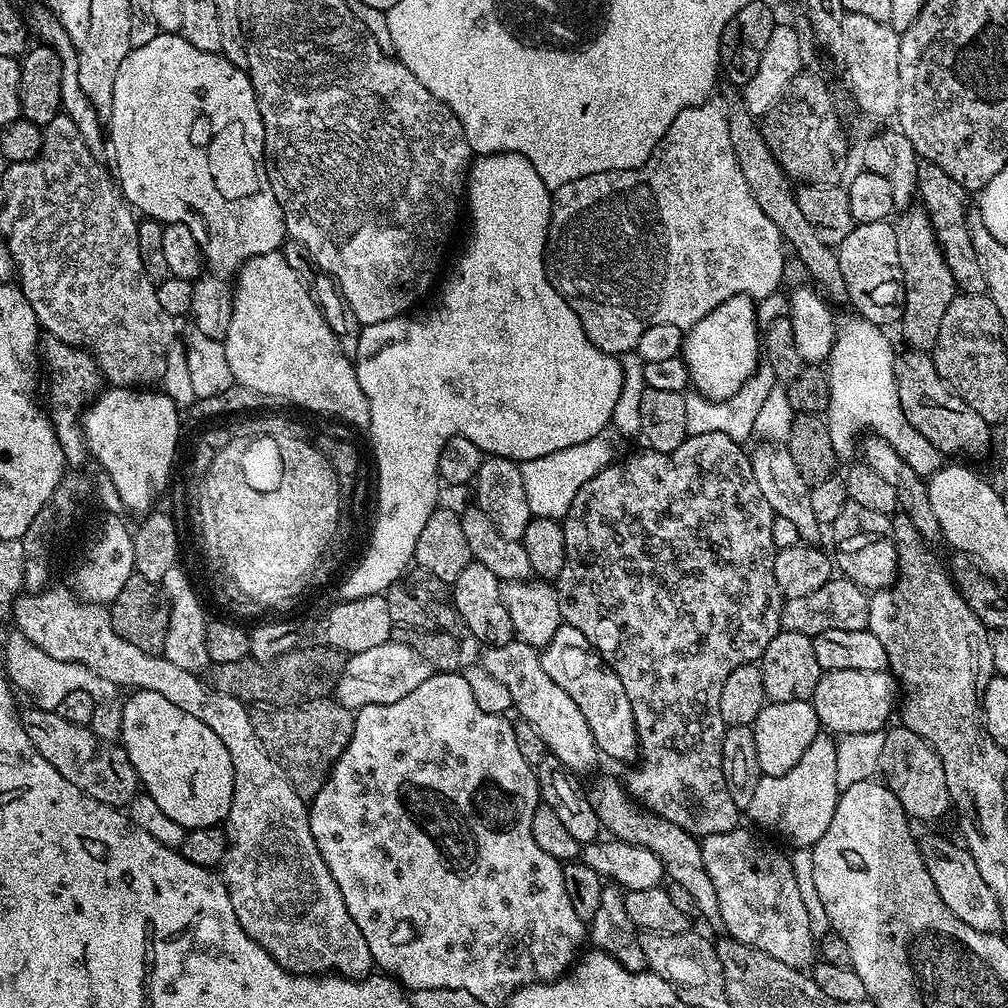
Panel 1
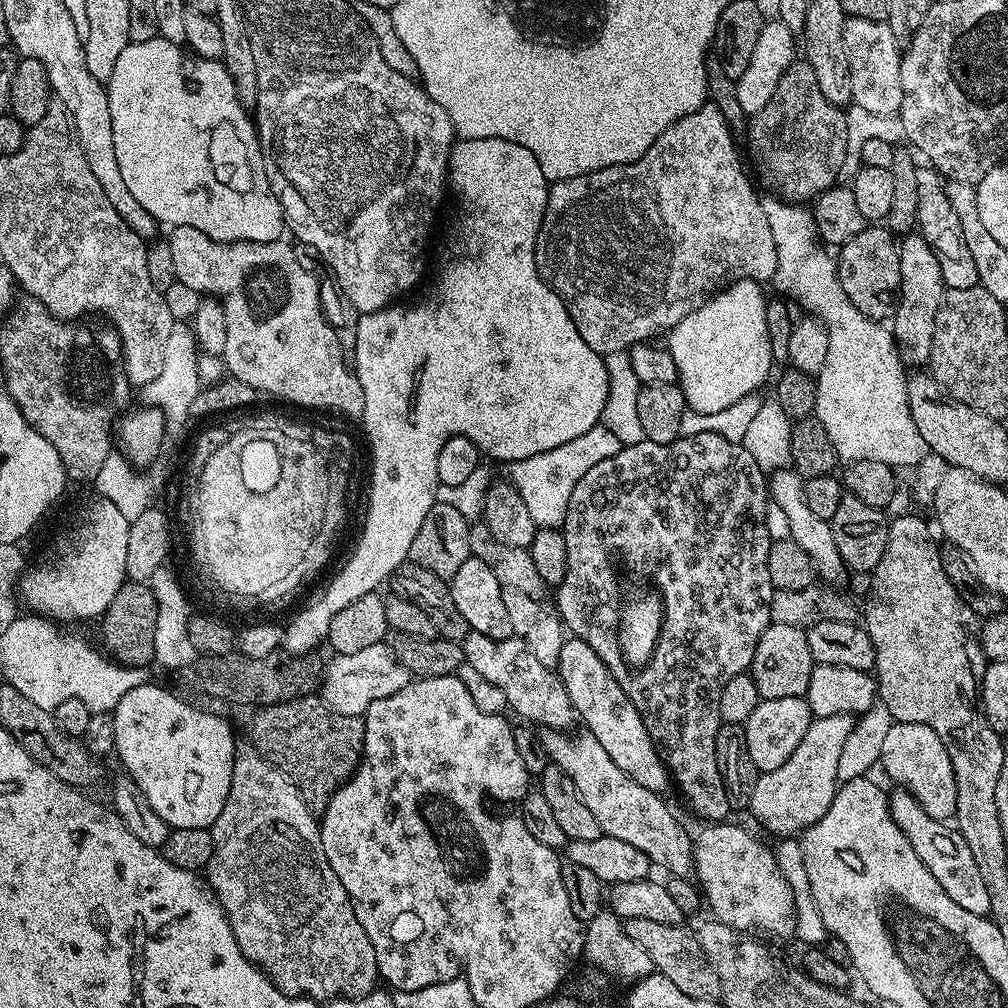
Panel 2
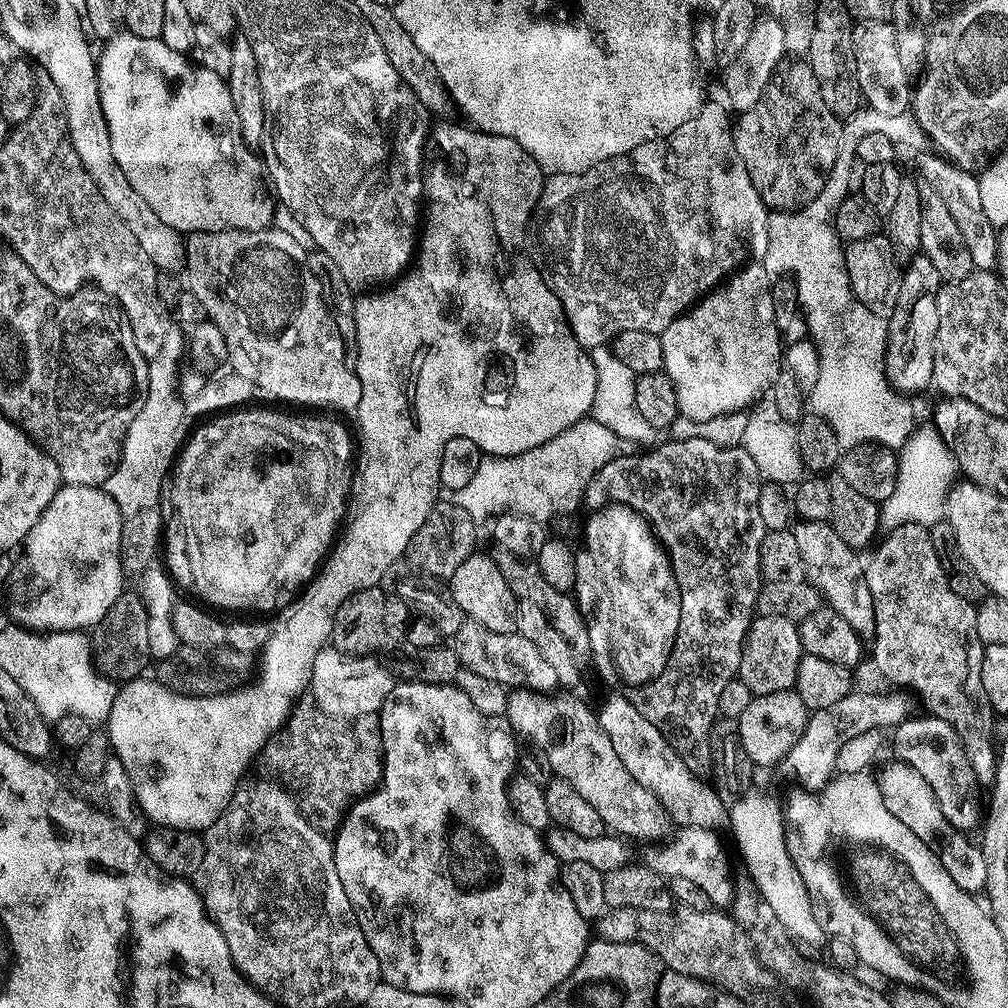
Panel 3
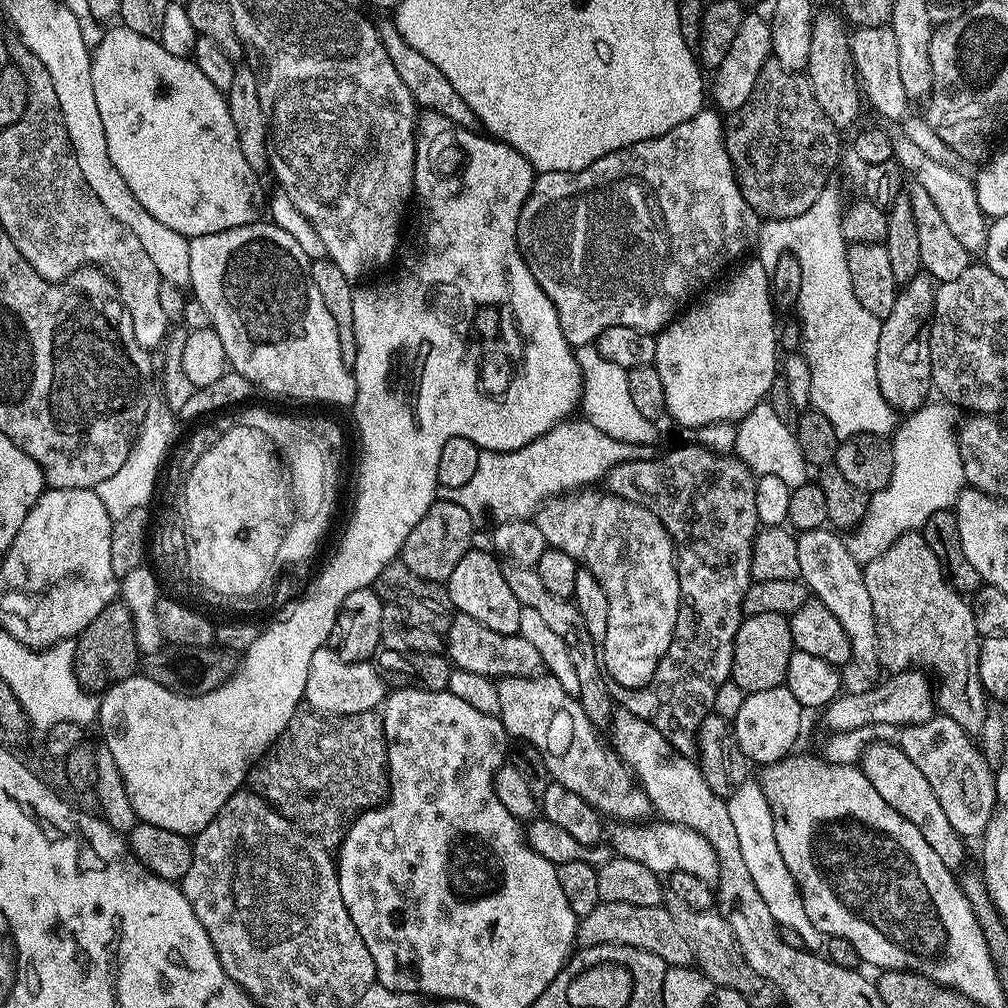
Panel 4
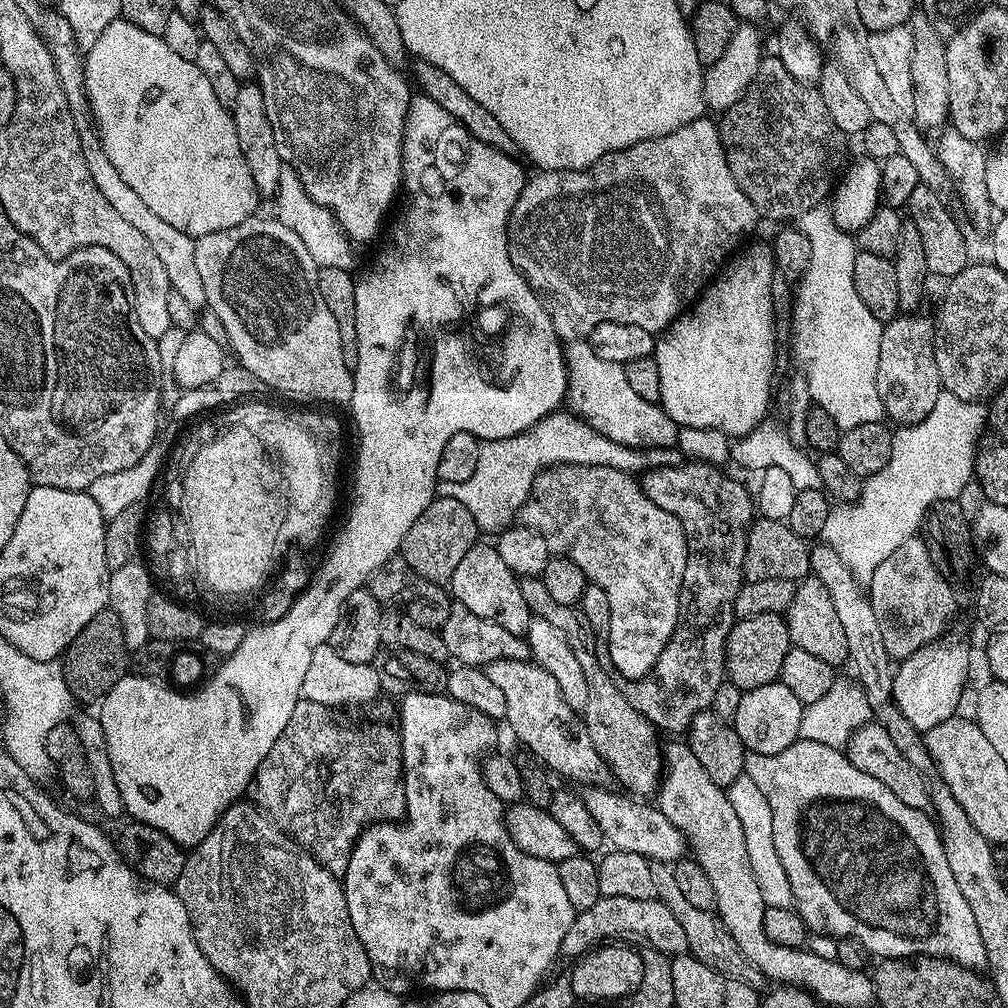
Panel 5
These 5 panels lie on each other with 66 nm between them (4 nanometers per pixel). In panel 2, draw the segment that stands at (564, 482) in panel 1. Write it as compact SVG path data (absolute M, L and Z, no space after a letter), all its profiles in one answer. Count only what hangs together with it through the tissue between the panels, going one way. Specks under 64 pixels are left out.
M602 426L586 430L586 434L578 434L563 446L554 446L554 450L542 450L542 454L530 454L530 458L511 461L512 468L506 473L507 479L522 494L522 502L526 502L526 510L530 518L534 518L537 528L560 528L566 518L566 510L570 506L570 494L574 494L574 486L591 468L605 458L614 458L622 445L618 437L610 434Z

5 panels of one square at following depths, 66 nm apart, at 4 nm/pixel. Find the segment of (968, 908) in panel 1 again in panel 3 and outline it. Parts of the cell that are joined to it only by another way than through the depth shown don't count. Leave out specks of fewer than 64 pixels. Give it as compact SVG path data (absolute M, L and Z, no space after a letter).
M899 762L891 763L878 772L878 783L882 790L882 802L886 802L886 810L890 810L890 814L894 814L902 826L909 828L931 850L942 870L954 880L954 886L971 894L983 893L987 882L987 866L981 845L976 842L971 844L964 837L965 833L955 828L946 814L938 810L932 791L924 785L923 778L913 768L905 768Z

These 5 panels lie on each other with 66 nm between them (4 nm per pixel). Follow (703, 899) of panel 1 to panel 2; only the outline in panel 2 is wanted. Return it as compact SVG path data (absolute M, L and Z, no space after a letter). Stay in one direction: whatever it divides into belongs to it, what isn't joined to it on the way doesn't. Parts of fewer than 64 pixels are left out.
M544 730L540 732L542 746L546 746L549 761L563 770L574 782L574 790L586 802L590 814L598 822L601 833L610 838L618 838L622 842L630 842L630 846L642 850L646 858L652 860L657 869L661 868L668 876L689 879L695 873L696 863L692 853L693 837L688 836L680 820L668 809L665 797L658 792L646 790L646 786L638 786L630 774L626 774L606 754L598 738L587 730L579 730L573 736L567 731Z

